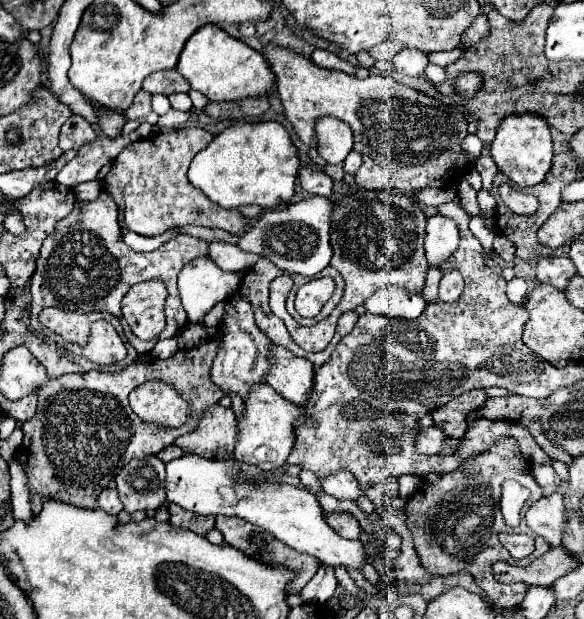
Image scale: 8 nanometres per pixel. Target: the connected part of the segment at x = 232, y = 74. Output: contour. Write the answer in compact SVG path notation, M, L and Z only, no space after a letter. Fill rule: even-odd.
M204 25L186 41L176 69L188 79L192 89L200 91L210 101L236 101L242 97L268 97L276 91L278 79L264 61L262 53L246 43L230 37L216 25Z

